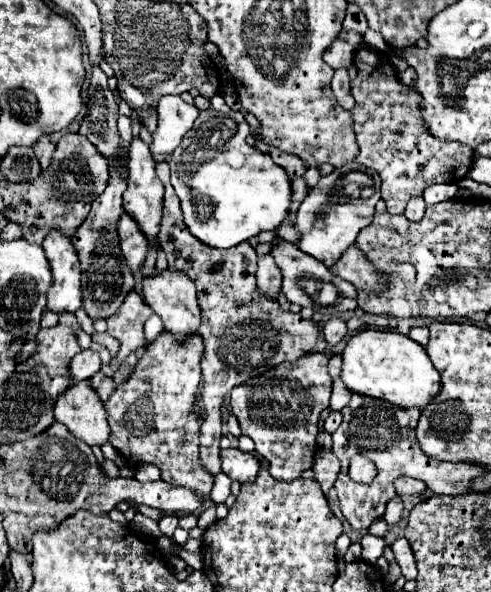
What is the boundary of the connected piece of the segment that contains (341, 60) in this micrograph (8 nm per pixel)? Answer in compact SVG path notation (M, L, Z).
M335 40L331 44L331 48L327 48L323 60L333 68L351 68L353 66L353 54L355 54L355 48L343 40Z

